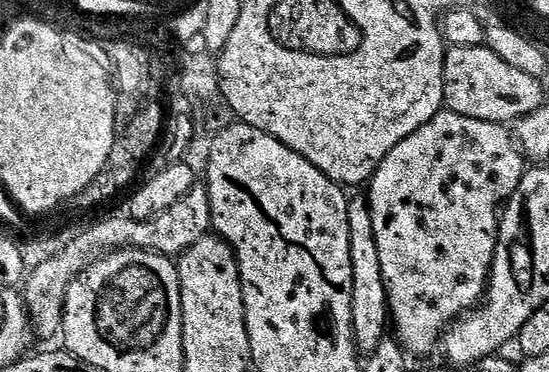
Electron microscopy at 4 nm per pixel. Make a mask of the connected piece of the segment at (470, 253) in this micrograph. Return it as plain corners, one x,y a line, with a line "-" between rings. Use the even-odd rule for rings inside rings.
448,108
441,109
432,120
423,124
423,128
419,128
419,132
411,132
407,140
395,144
395,148
391,148
389,155
377,165
377,171
367,183
367,191
369,190
367,201
375,224
375,238
376,243
379,244
379,260
383,264
383,278
387,284
391,326
394,331
397,329
396,341
400,342
410,355
429,354
433,349
436,351
447,327
456,322
460,315
468,314
486,297
489,275
493,268
493,257
497,251
497,232
501,228
503,207
519,188
526,169
526,155
508,125
475,120
456,114
454,110

